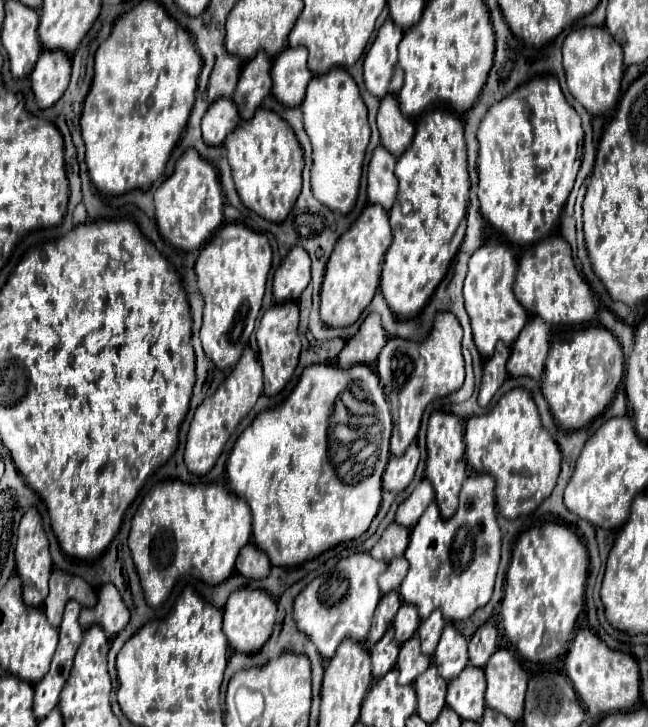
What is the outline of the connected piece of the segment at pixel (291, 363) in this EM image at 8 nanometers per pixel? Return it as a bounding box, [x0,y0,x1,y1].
[256,303,300,397]

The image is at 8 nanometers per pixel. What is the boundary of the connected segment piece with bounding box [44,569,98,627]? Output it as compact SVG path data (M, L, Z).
M54 569L50 577L50 593L44 601L44 613L52 627L60 625L64 607L70 599L76 599L82 607L94 607L98 601L96 593L82 577L74 577L64 571Z

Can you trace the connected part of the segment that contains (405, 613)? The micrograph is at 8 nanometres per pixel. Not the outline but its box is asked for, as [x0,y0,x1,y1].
[392,603,420,643]

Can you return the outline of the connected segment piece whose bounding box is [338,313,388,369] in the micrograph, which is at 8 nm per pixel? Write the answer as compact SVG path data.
M370 313L360 325L360 331L346 343L346 347L338 355L338 367L350 369L356 363L364 363L364 365L374 363L386 341L388 335L380 323L380 315Z

